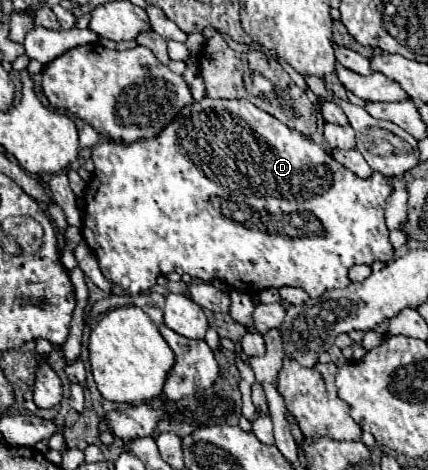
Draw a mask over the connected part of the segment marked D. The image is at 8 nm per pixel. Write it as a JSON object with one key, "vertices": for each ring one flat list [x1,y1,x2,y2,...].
{"vertices":[[209,99,195,101,187,105,171,125,167,125,159,137,155,139,143,139,135,141,131,145,115,145,111,141,103,141,97,149,97,145,91,149,91,159,95,163,93,179,89,183,89,189,85,191,85,213,83,213,83,225,81,233,93,255,97,255,97,261,101,265,101,271,105,279,113,285,121,285,123,291,137,295,151,289,159,275,167,275,171,271,187,273,195,279,201,279,205,283,219,279,227,285,235,287,237,291,243,291,247,295,255,295,267,287,301,287,309,293,309,297,319,297,325,291,347,287,349,277,347,271,353,265,371,265,375,261,391,261,393,259,393,247,389,243,389,231,385,227,385,201,389,193,393,191,389,181,381,173,373,173,369,179,355,177,349,169,339,165,331,155,327,155,317,143,313,143,309,137,289,129,269,113,255,107,251,101,245,99]]}

